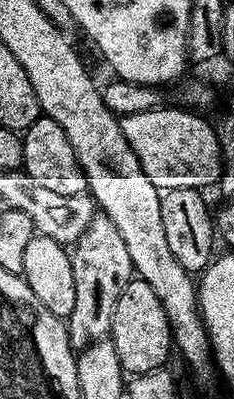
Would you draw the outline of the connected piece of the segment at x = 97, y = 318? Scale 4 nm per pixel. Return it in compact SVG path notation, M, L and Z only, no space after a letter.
M97 213L86 225L86 233L78 237L78 241L71 248L72 272L74 273L74 313L70 313L66 320L68 340L72 350L79 353L99 339L109 338L112 329L112 314L114 305L118 305L118 297L122 297L122 289L134 278L130 252L126 249L126 241L122 241L122 233L118 233L118 225L108 215Z

